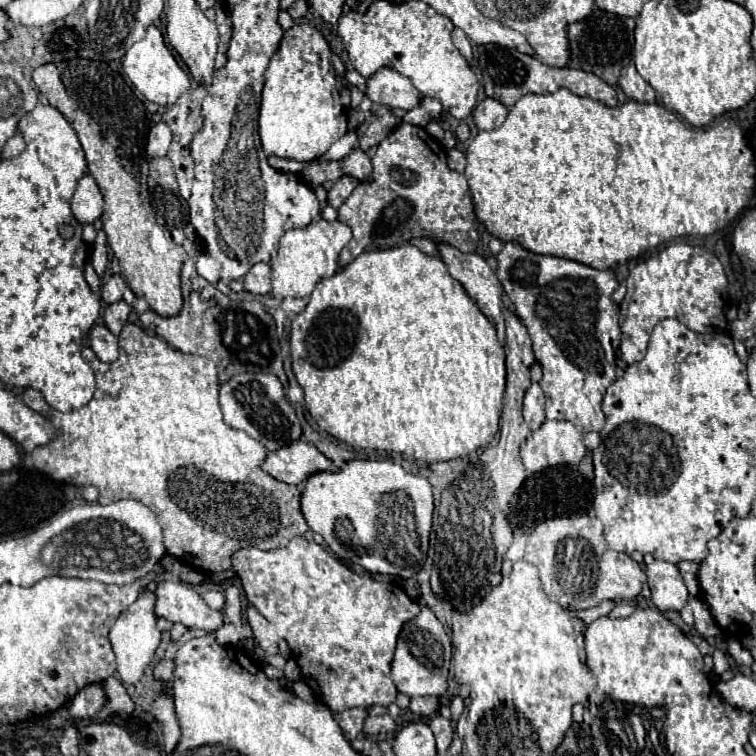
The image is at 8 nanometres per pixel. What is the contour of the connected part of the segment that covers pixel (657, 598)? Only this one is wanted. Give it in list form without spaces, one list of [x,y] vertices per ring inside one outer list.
[[[654,560],[646,566],[646,576],[652,590],[652,602],[660,612],[678,612],[686,606],[690,594],[680,578],[676,564]]]

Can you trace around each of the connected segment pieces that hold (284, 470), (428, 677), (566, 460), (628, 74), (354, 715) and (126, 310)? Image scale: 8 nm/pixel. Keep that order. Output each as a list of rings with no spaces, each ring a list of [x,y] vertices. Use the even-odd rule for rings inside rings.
[[[294,440],[280,450],[270,452],[262,464],[262,470],[274,480],[302,486],[310,474],[336,468],[316,446],[304,440]]]
[[[422,606],[422,612],[418,612],[414,620],[404,624],[396,642],[396,650],[390,666],[390,676],[396,684],[396,690],[406,694],[408,698],[446,694],[446,688],[448,688],[446,676],[448,676],[450,658],[452,654],[450,654],[448,634],[444,632],[440,620],[426,606]]]
[[[568,420],[544,422],[520,448],[522,464],[528,472],[540,472],[558,464],[580,464],[586,456],[582,432]]]
[[[628,64],[622,68],[620,80],[618,80],[622,92],[638,102],[654,102],[654,90],[640,78],[640,74],[636,72],[634,64]]]
[[[358,708],[358,710],[346,710],[346,712],[340,712],[340,714],[334,714],[334,718],[338,720],[338,726],[342,728],[346,740],[356,740],[358,736],[362,736],[362,726],[364,726],[364,720],[366,720],[366,710],[364,708]]]
[[[124,300],[106,306],[106,310],[104,310],[104,322],[106,322],[106,328],[108,328],[114,336],[118,336],[120,330],[124,328],[126,320],[128,320],[128,314],[130,314],[130,306],[128,306]]]

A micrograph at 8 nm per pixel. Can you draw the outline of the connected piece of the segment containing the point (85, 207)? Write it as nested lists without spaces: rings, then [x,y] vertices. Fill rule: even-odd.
[[[84,174],[78,180],[78,186],[70,200],[70,208],[82,224],[88,224],[88,222],[94,222],[100,218],[100,214],[104,210],[104,200],[90,174]]]

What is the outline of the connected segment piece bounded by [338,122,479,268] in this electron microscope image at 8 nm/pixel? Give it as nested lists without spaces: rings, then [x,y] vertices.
[[[402,122],[394,132],[390,132],[380,144],[376,154],[372,156],[374,180],[370,184],[358,184],[356,190],[344,200],[338,208],[338,220],[352,228],[352,240],[340,252],[338,266],[350,264],[360,252],[376,250],[376,248],[392,248],[406,242],[406,234],[418,238],[434,238],[438,242],[446,242],[460,252],[474,252],[478,240],[477,221],[474,206],[470,198],[470,188],[464,174],[456,174],[448,168],[446,160],[440,154],[434,154],[430,148],[429,134],[424,128]]]

